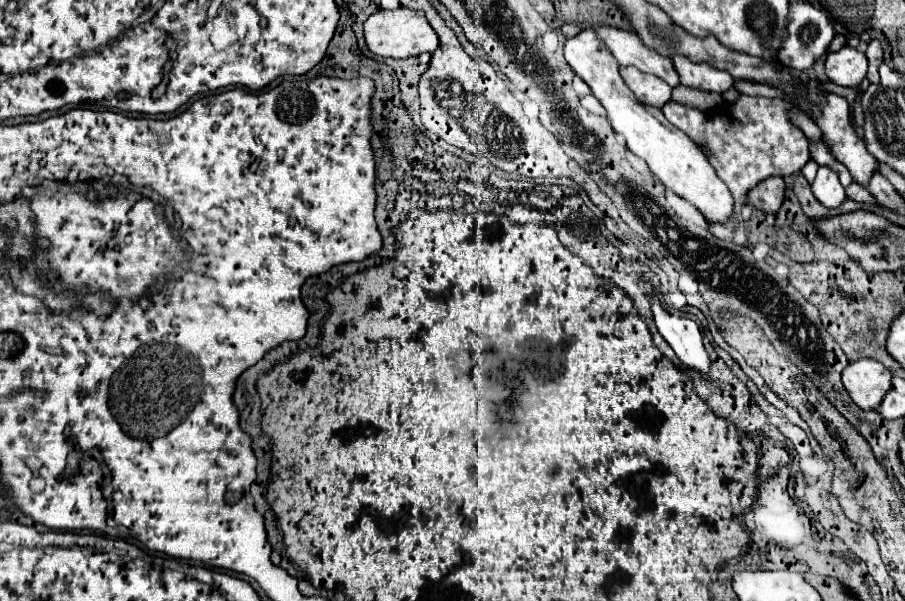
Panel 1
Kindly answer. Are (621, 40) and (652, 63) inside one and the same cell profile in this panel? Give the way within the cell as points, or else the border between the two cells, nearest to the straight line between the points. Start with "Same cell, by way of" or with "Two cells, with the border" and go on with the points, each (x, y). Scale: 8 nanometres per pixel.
Same cell, by way of (637, 53)

